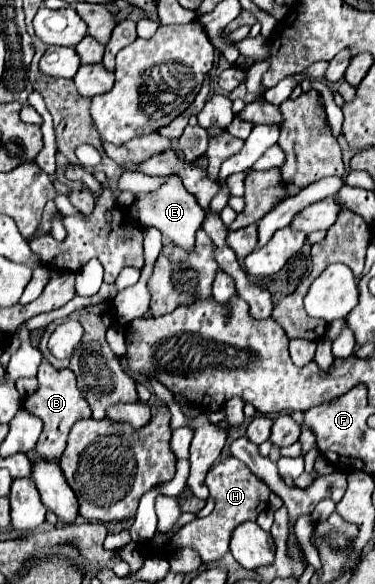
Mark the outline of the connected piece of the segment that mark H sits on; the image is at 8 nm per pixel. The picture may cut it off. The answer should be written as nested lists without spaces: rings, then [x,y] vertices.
[[[229,456],[223,462],[219,462],[217,466],[213,466],[205,478],[205,484],[207,484],[211,496],[215,498],[213,514],[185,524],[173,536],[173,542],[179,548],[189,546],[189,548],[197,550],[201,554],[203,562],[215,562],[223,554],[229,552],[229,538],[231,538],[231,532],[235,530],[235,526],[241,522],[247,522],[247,520],[257,520],[259,512],[263,512],[267,508],[271,490],[263,482],[259,482],[241,460],[237,460],[233,456]]]

